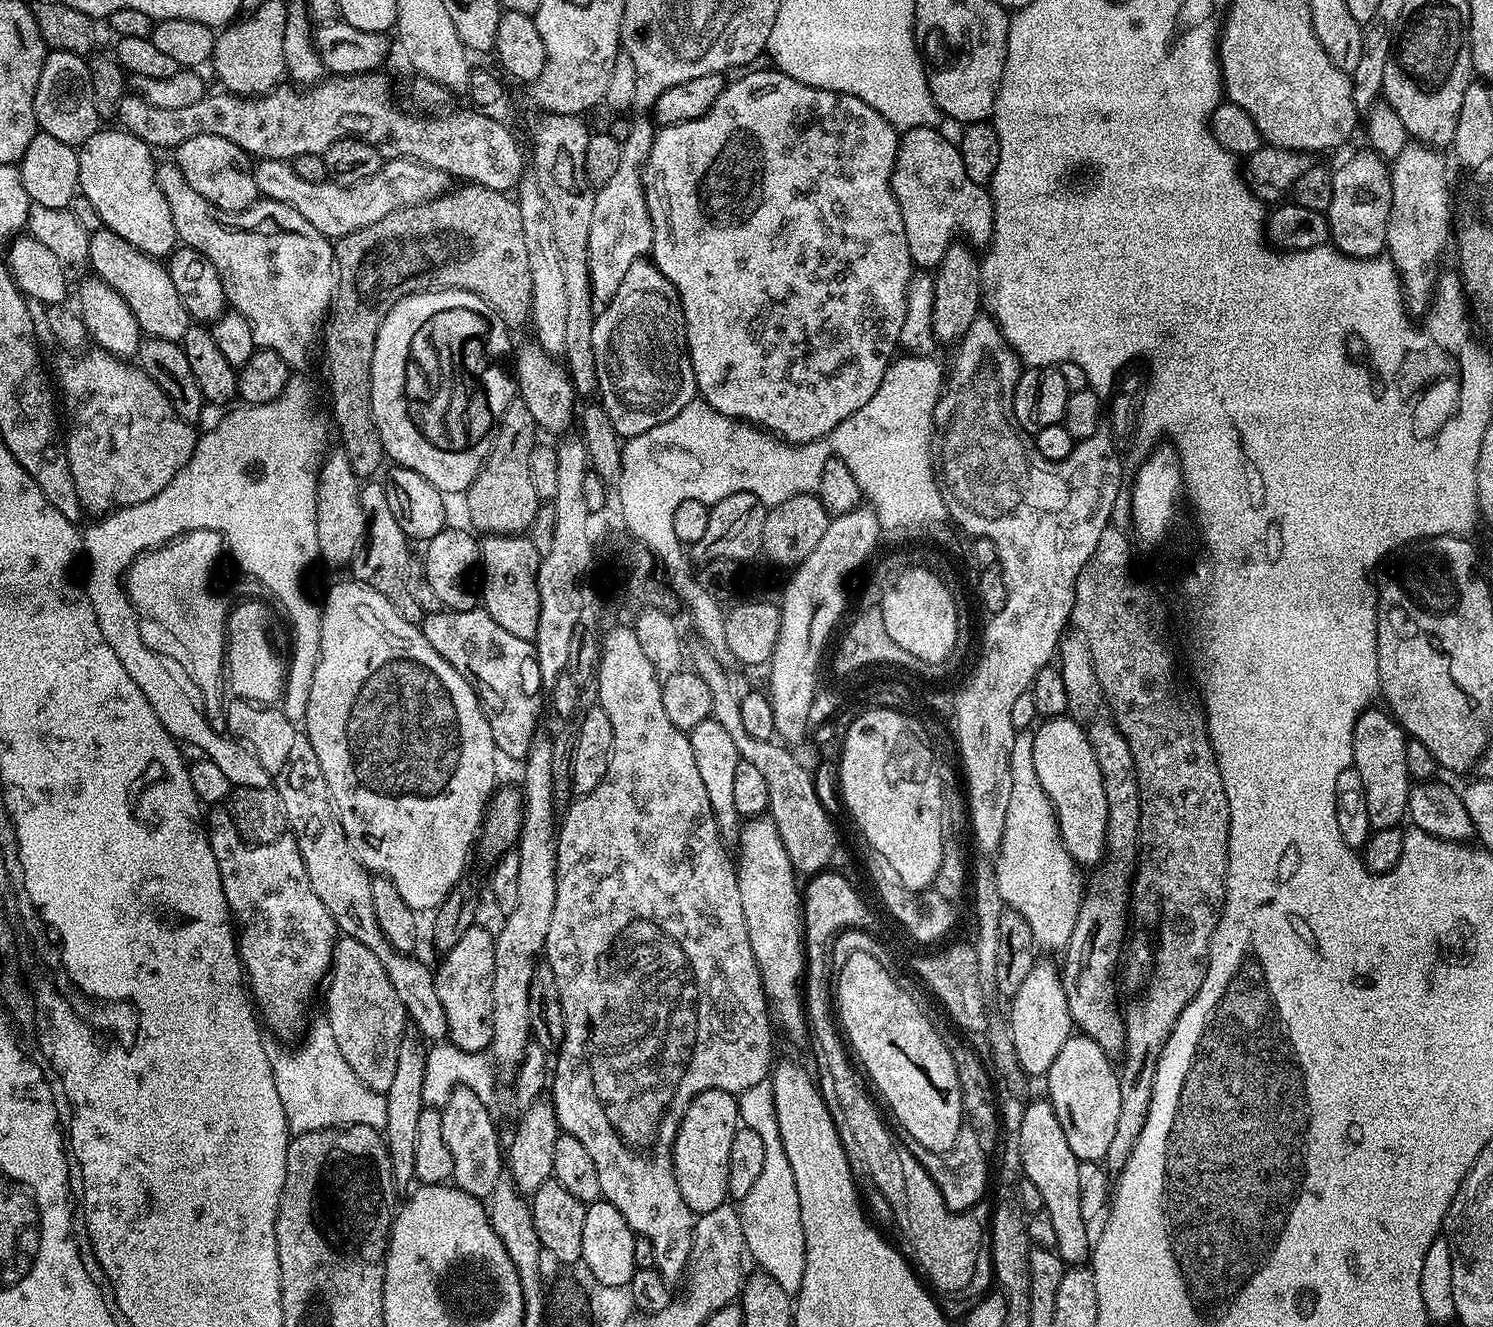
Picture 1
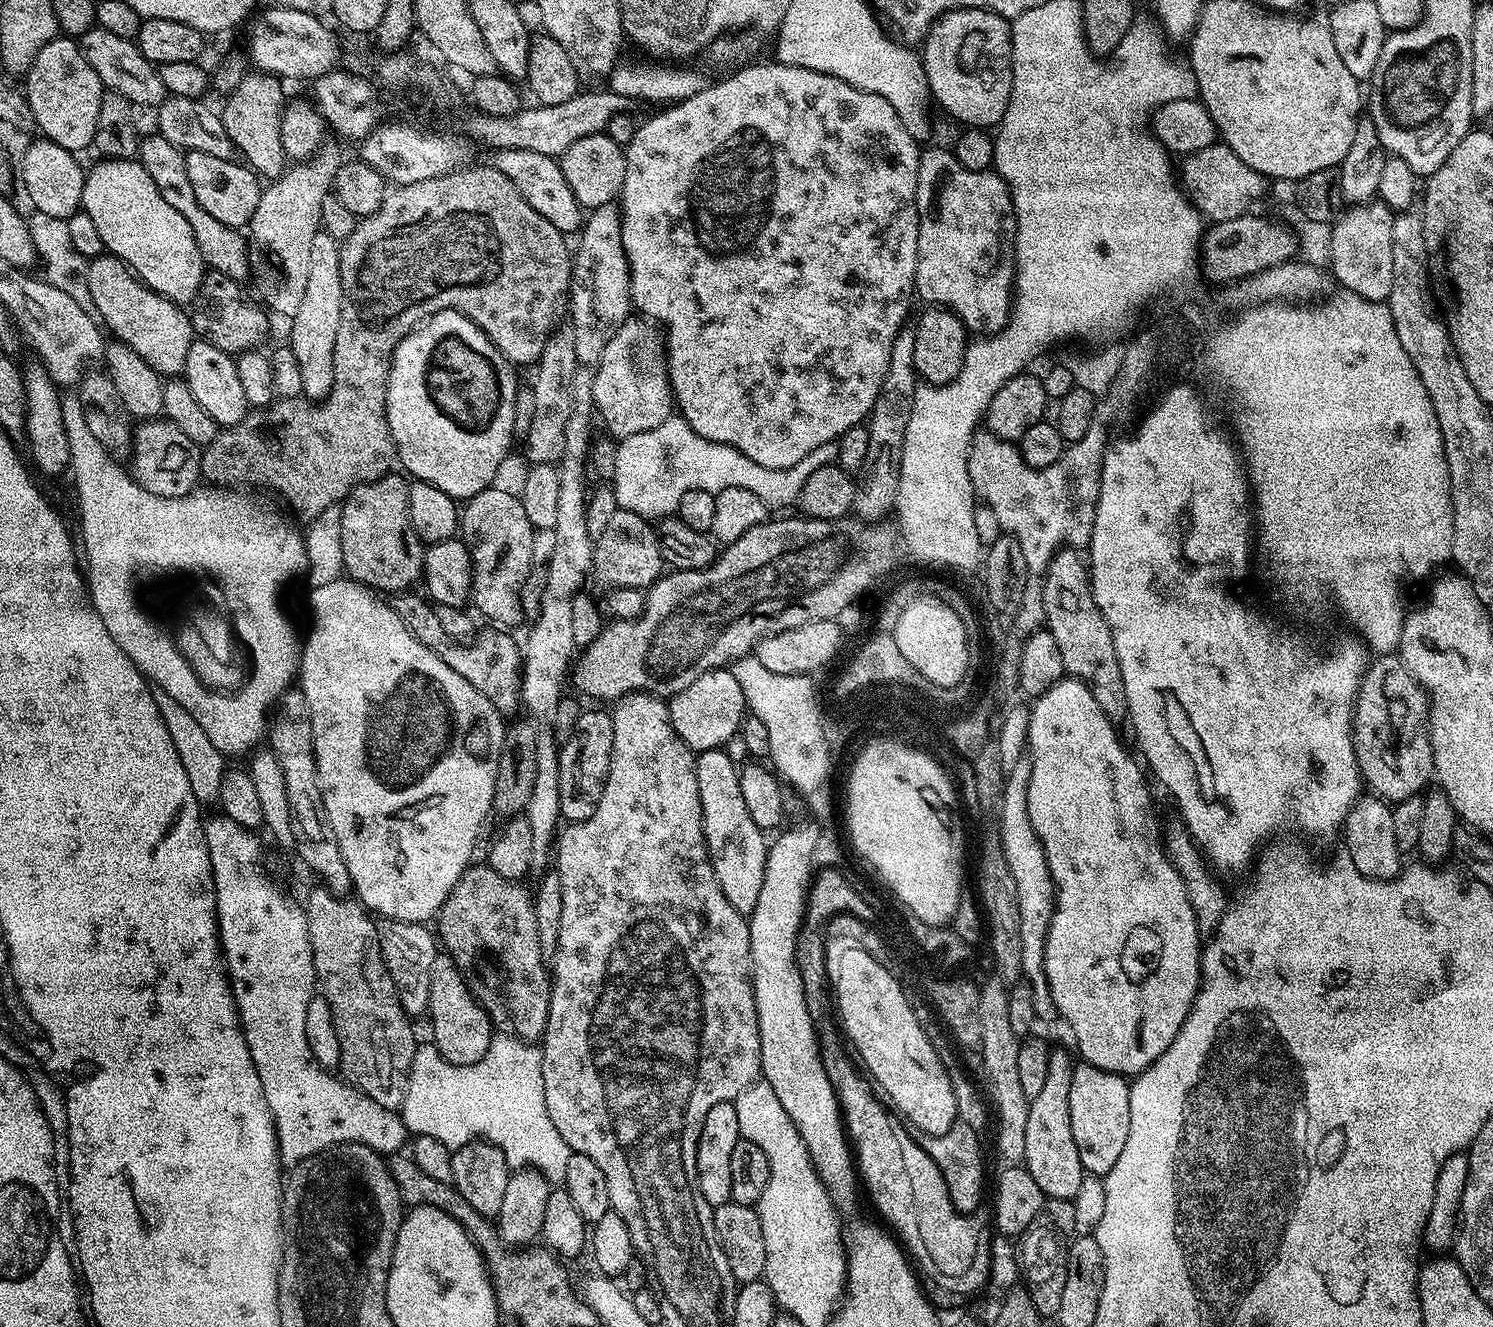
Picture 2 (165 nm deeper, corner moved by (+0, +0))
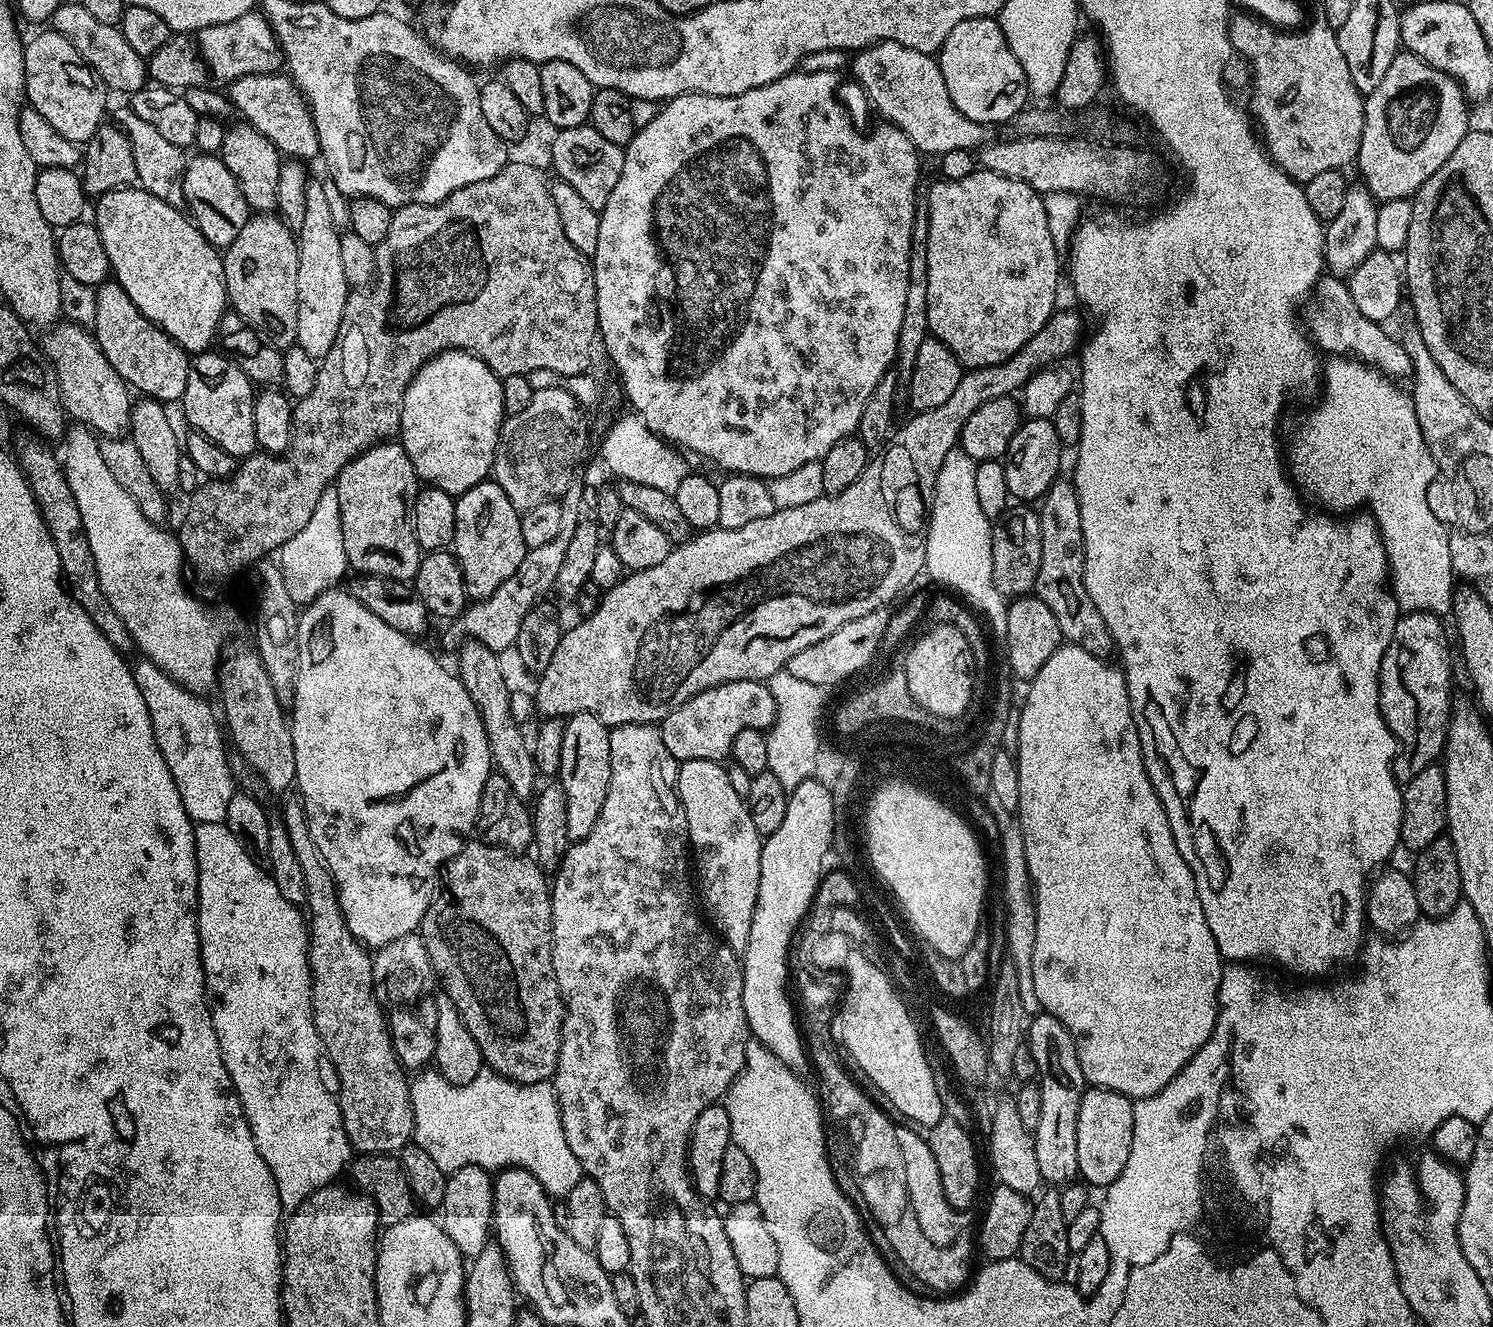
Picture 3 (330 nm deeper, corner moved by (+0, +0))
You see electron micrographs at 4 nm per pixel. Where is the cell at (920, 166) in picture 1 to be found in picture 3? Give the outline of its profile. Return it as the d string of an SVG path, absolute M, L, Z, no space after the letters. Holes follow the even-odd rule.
M987 170L971 172L967 178L957 180L937 179L937 184L928 190L928 241L926 242L926 314L928 315L928 331L937 340L941 340L958 358L965 369L994 366L1009 360L1014 353L1022 350L1038 330L1046 326L1046 322L1057 311L1056 282L1058 280L1058 246L1050 234L1050 222L1046 218L1044 196L1035 192L1026 182L1018 182L1014 178L1006 178L1002 174L994 174Z

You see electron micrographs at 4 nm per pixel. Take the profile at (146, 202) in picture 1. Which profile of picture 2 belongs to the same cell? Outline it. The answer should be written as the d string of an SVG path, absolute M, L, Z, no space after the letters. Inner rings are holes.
M104 158L99 162L101 164L87 169L80 202L82 211L90 214L94 226L98 226L98 234L102 237L105 249L128 265L147 288L152 288L158 294L165 296L167 300L174 301L175 304L191 305L198 294L200 283L204 281L206 265L198 250L194 230L190 230L190 222L186 222L186 218L182 218L182 214L178 214L178 210L174 210L174 206L170 206L170 202L166 202L162 194L158 194L158 186L154 186L154 178L146 174L139 159Z

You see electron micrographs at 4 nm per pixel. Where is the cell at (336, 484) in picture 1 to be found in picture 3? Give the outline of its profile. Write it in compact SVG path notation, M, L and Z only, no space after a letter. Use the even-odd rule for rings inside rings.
M309 183L306 190L306 218L302 230L298 233L298 334L296 344L310 354L310 358L321 361L332 353L336 345L338 330L342 326L342 314L346 310L349 284L345 271L342 270L341 247L339 246L342 232L334 222L334 214L330 214L330 202L326 199L324 184Z

